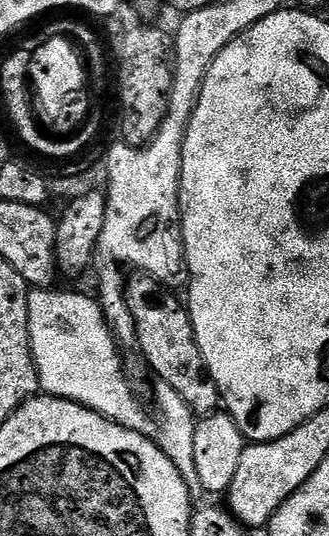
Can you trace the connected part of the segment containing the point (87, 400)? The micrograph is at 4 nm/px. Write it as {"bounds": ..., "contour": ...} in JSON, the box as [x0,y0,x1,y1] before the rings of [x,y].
{"bounds":[29,290,201,493],"contour":[[[33,290],[29,294],[29,345],[33,351],[33,361],[37,367],[37,377],[41,383],[40,391],[46,396],[55,396],[59,400],[70,400],[90,408],[103,418],[115,421],[132,432],[153,434],[157,428],[155,442],[171,458],[175,470],[183,478],[190,493],[201,492],[199,474],[195,471],[195,416],[181,398],[166,384],[158,383],[157,387],[157,424],[141,409],[129,380],[125,377],[125,368],[121,365],[121,356],[117,353],[118,341],[105,322],[100,303],[92,295],[80,296],[77,292],[53,292],[54,290]]]}

